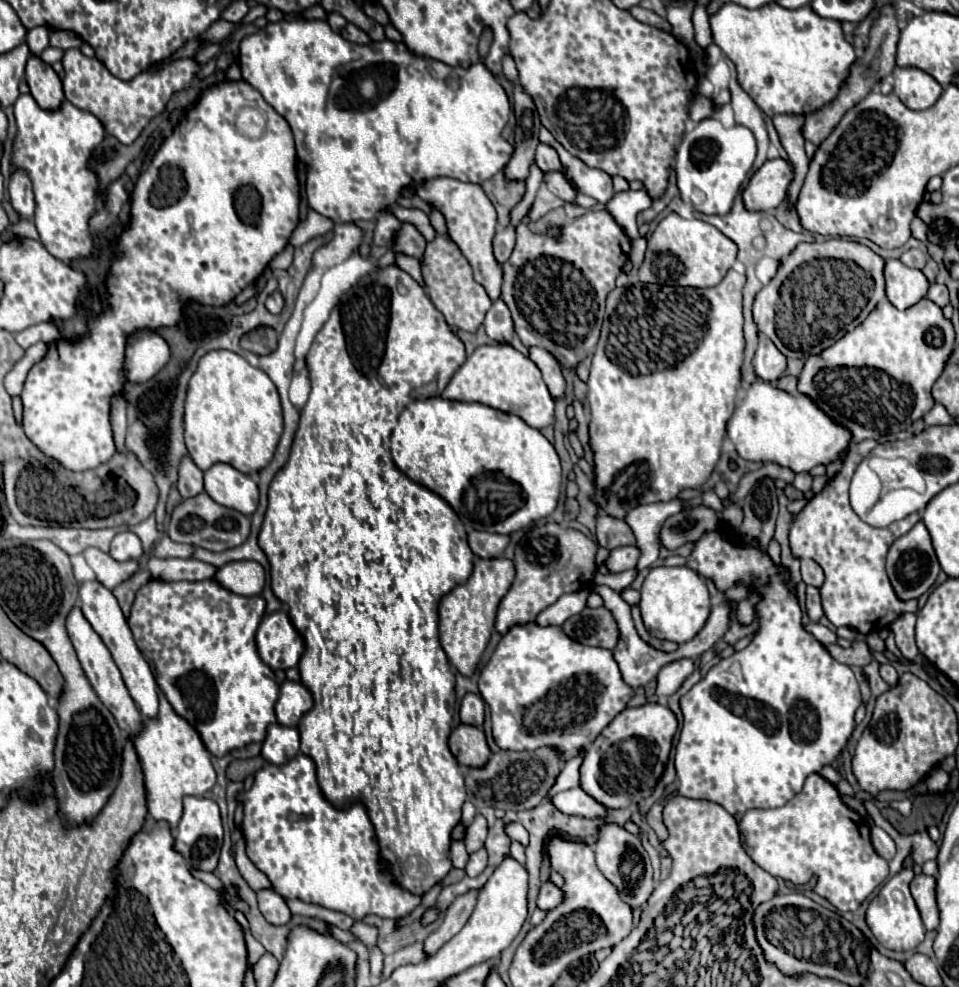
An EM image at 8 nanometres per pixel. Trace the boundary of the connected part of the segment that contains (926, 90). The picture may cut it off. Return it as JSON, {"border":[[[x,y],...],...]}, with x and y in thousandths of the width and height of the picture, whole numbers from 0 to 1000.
{"border":[[[933,68],[931,80],[931,94],[954,112],[969,110],[983,94],[981,86],[971,76],[954,68]]]}

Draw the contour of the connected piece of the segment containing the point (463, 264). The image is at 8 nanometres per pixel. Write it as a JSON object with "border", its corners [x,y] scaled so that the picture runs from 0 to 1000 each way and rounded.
{"border":[[[447,208],[447,210],[449,210],[447,224],[456,238],[452,244],[445,246],[441,264],[439,264],[439,277],[441,277],[445,299],[452,305],[452,309],[464,319],[468,331],[495,337],[499,333],[499,329],[504,327],[508,313],[512,311],[512,303],[510,303],[508,295],[504,293],[504,289],[499,289],[493,283],[493,273],[491,273],[489,264],[483,260],[483,256],[479,254],[479,250],[466,236],[466,226],[464,226],[462,216],[454,208]]]}

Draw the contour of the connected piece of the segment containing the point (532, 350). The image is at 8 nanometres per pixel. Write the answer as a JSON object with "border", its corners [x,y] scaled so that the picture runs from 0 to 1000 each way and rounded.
{"border":[[[552,352],[552,362],[556,364],[556,368],[566,378],[566,384],[568,384],[575,400],[577,402],[587,402],[589,384],[585,380],[583,366],[579,366],[579,362],[575,362],[575,358],[570,358],[568,354],[562,354],[562,352]]]}

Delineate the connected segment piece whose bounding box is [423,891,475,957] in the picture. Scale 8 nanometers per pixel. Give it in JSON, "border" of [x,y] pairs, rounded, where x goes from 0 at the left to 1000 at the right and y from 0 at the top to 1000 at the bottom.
{"border":[[[489,903],[485,907],[479,907],[464,923],[462,935],[443,951],[441,964],[445,970],[449,970],[449,966],[456,966],[474,945],[479,945],[483,941],[483,937],[487,935],[489,927],[493,925],[495,919],[495,903]]]}

